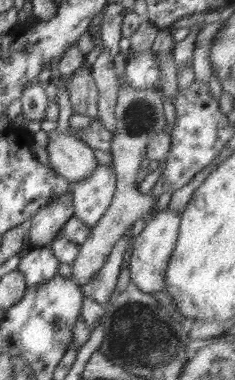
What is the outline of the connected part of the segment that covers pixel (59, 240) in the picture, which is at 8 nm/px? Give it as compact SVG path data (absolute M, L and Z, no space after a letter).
M74 216L58 232L48 247L59 263L71 264L78 257L84 241L90 237L91 228Z

